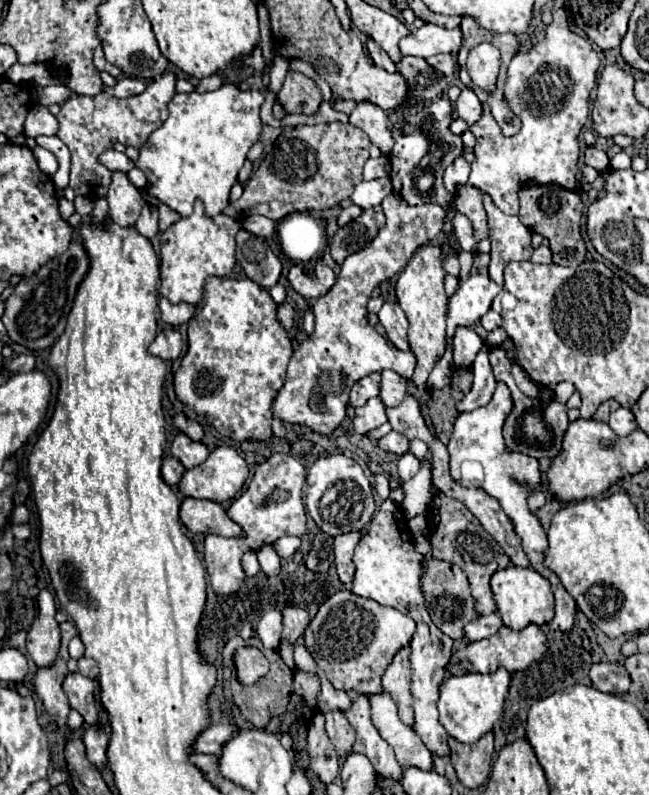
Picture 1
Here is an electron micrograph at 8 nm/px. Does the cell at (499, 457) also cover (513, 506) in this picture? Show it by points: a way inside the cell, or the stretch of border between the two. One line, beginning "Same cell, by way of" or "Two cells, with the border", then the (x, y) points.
Same cell, by way of (503, 482)

